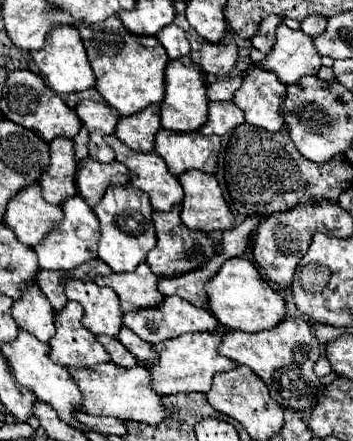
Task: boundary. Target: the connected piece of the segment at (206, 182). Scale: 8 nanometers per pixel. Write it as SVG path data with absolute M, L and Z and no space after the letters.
M189 171L185 175L179 175L177 181L185 193L181 221L189 229L213 233L233 227L233 213L229 211L223 191L213 175L207 175L203 171Z

